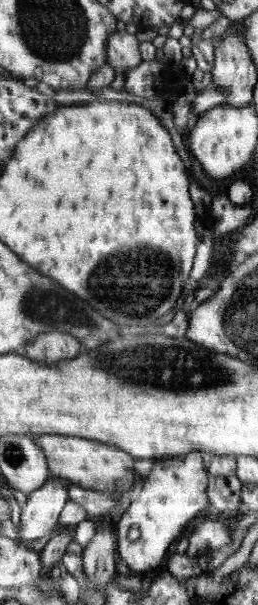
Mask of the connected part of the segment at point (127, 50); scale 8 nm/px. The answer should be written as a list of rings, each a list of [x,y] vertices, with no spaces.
[[[126,30],[112,34],[112,38],[108,38],[106,62],[112,64],[118,72],[138,66],[142,62],[142,58],[140,58],[140,48],[138,48],[136,36],[126,34]]]

